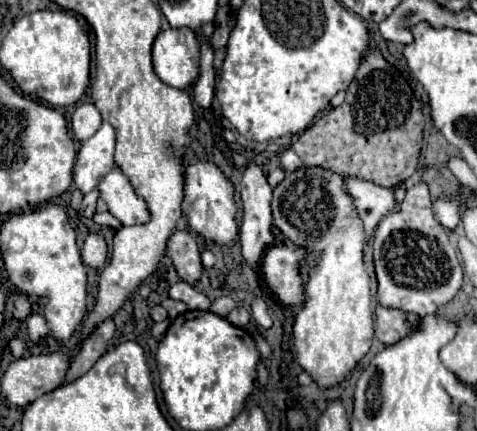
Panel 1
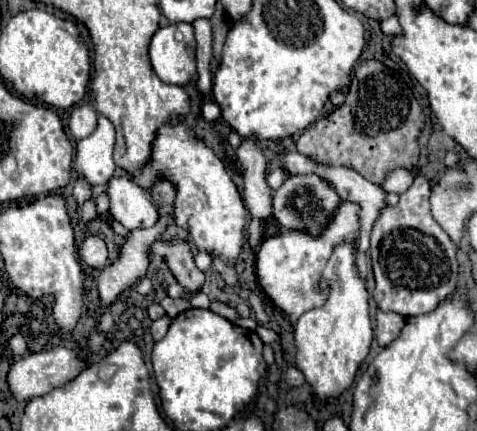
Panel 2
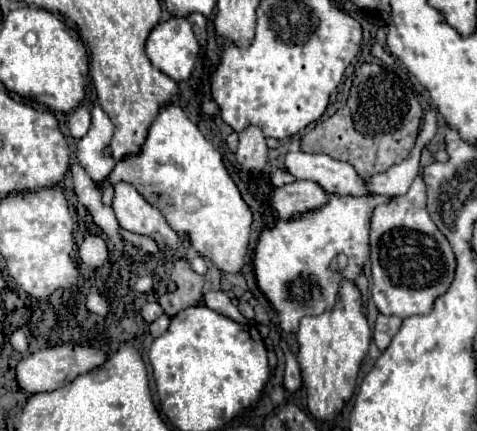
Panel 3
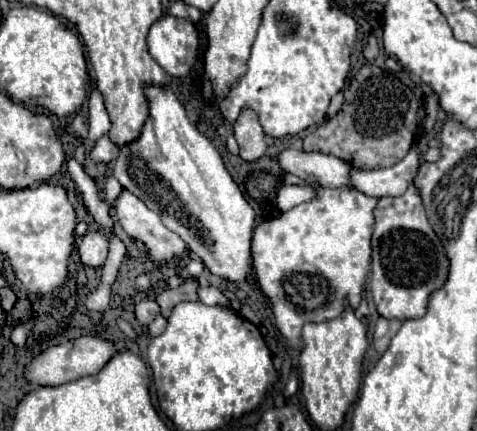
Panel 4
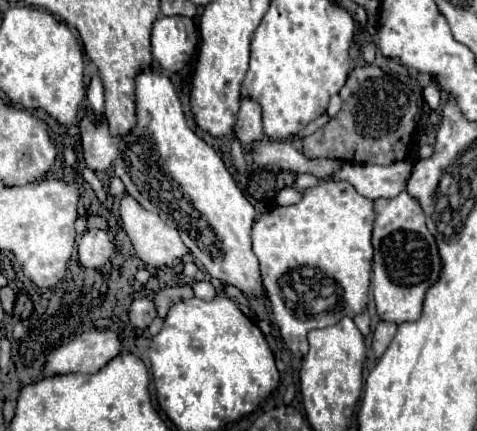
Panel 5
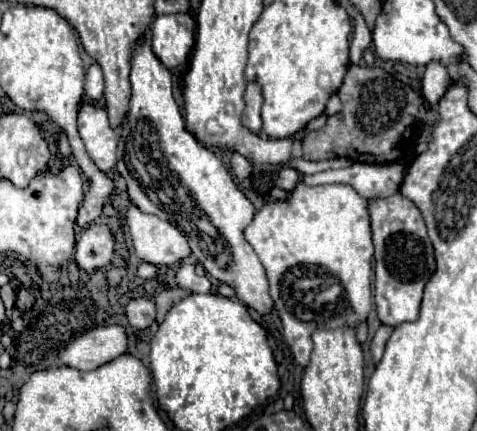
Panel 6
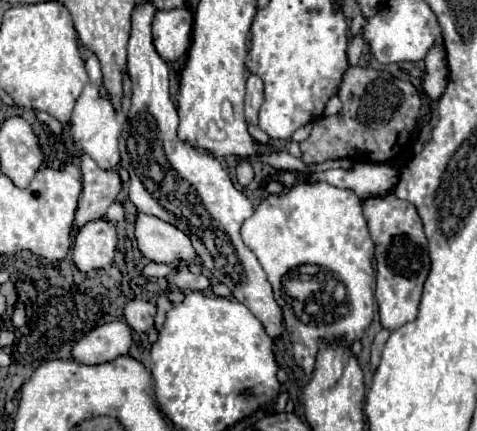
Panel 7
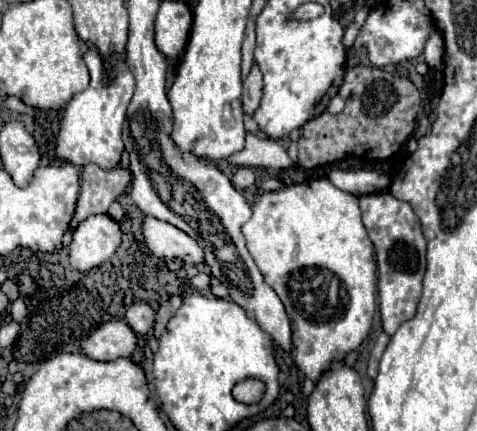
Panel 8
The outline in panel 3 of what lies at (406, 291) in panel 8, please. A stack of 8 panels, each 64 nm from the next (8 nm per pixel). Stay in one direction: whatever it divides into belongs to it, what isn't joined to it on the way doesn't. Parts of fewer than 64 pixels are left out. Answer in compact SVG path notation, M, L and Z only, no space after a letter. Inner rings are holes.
M416 176L404 196L396 196L390 204L374 208L370 224L372 252L372 300L382 314L400 318L428 314L438 296L446 294L454 280L456 256L448 238L438 230L426 212L426 184Z

